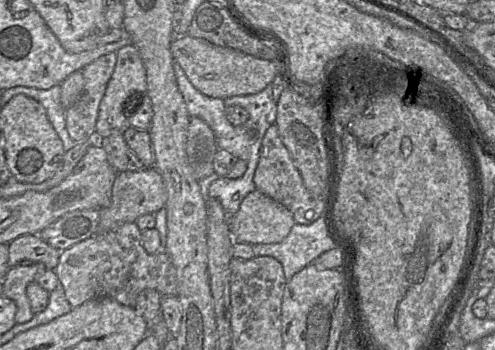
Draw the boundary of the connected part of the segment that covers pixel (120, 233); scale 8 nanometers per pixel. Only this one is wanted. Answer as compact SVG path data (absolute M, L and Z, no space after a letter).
M125 223L60 252L54 271L72 308L102 298L112 298L122 305L135 308L136 298L144 289L154 289L161 296L176 296L177 275L174 265L164 250L148 254L142 245L141 232L136 223Z

